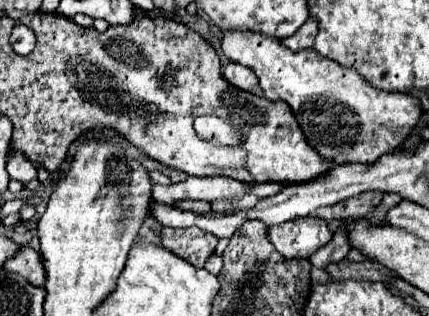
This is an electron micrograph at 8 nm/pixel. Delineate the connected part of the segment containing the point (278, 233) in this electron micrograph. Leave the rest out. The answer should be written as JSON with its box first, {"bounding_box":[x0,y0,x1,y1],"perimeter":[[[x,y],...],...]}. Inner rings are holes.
{"bounding_box":[267,215,333,259],"perimeter":[[[309,215],[267,227],[267,237],[283,257],[293,259],[315,253],[325,241],[329,241],[329,237],[333,237],[333,231],[321,217]]]}

